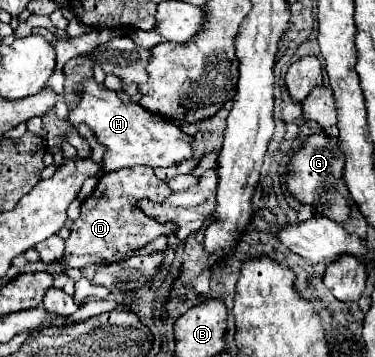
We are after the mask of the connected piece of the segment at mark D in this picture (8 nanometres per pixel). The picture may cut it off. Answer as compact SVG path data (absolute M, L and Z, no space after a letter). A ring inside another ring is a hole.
M132 167L132 169L120 169L114 173L106 173L94 193L82 203L80 217L70 227L70 237L66 239L64 257L58 261L60 265L70 267L88 267L102 261L118 261L130 253L134 253L138 247L144 247L148 241L156 239L158 235L170 235L174 225L162 225L150 217L146 217L136 203L142 197L148 197L150 201L162 203L172 191L166 187L164 181L160 181L150 167Z

